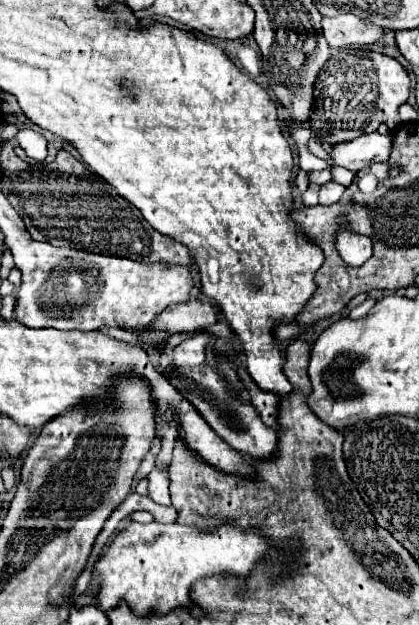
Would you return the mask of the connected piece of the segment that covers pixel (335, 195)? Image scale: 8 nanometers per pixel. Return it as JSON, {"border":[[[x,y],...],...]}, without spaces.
{"border":[[[335,181],[325,183],[321,187],[321,191],[319,191],[319,203],[321,205],[333,205],[333,203],[339,201],[339,197],[341,197],[343,191],[345,191],[345,187],[339,185],[339,183],[335,183]]]}

